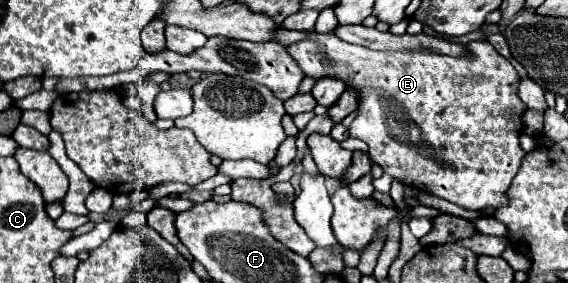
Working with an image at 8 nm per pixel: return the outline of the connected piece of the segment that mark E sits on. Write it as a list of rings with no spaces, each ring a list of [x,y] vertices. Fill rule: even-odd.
[[[471,41],[467,43],[467,51],[469,55],[463,57],[443,57],[443,53],[423,53],[421,49],[415,51],[373,51],[373,49],[365,49],[365,97],[359,97],[359,105],[357,105],[357,117],[349,127],[349,137],[357,137],[361,141],[365,141],[369,145],[369,157],[381,165],[381,169],[389,175],[393,175],[395,179],[399,179],[401,183],[415,187],[419,191],[437,195],[441,199],[447,199],[459,207],[471,209],[471,211],[479,211],[485,207],[493,207],[497,209],[499,205],[503,205],[505,201],[505,191],[509,189],[521,159],[525,155],[525,151],[519,145],[519,135],[523,129],[523,113],[527,111],[527,105],[521,103],[519,95],[517,95],[517,87],[519,87],[519,75],[515,71],[515,67],[511,65],[509,59],[505,59],[503,55],[499,55],[493,45],[489,41]],[[411,127],[419,129],[419,139],[421,143],[413,143],[411,141]]]

